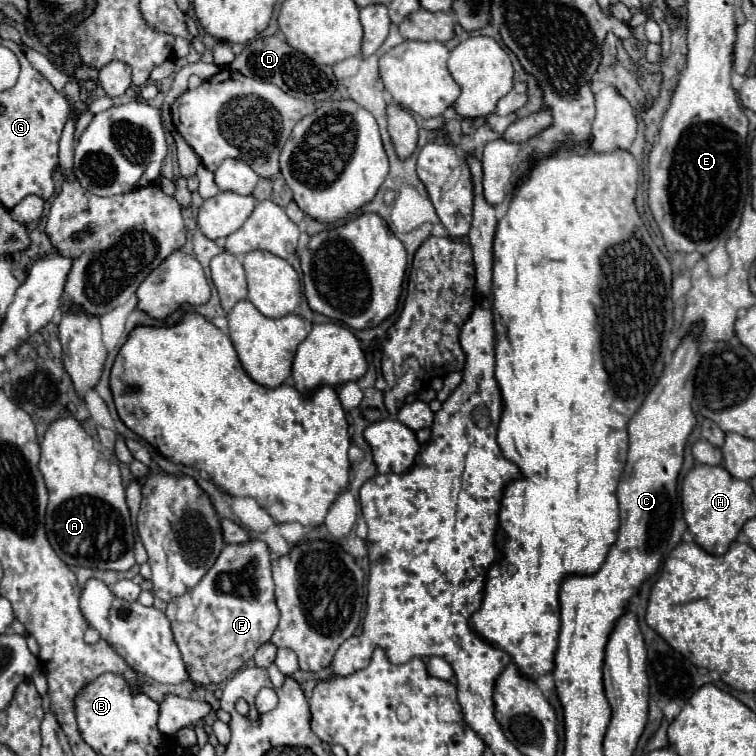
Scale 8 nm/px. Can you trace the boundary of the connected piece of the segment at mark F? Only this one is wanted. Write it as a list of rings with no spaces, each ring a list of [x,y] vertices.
[[[248,540],[242,544],[226,544],[218,560],[214,562],[214,566],[208,570],[208,574],[190,592],[168,602],[166,616],[172,624],[174,640],[182,652],[190,680],[198,686],[220,684],[228,680],[234,672],[238,672],[252,660],[254,652],[264,642],[270,640],[280,620],[280,612],[274,600],[274,582],[272,582],[272,572],[270,572],[268,546],[260,540]]]

